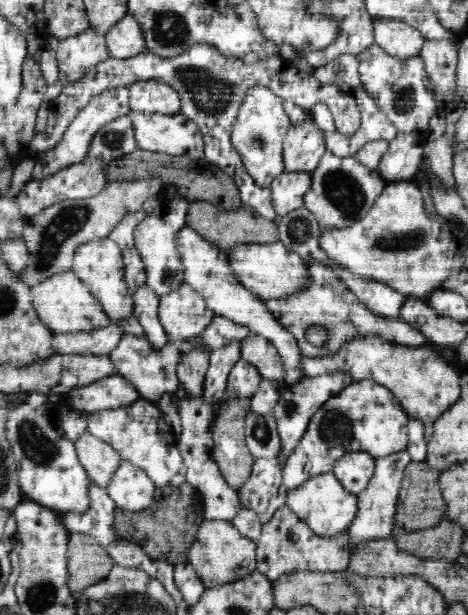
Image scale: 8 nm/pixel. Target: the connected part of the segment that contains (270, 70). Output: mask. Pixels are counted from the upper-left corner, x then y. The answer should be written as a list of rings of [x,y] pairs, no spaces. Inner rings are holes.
[[[196,44],[178,57],[161,58],[145,49],[129,60],[107,59],[87,70],[81,81],[66,84],[61,94],[49,103],[47,126],[43,132],[33,137],[29,149],[43,153],[55,148],[77,113],[80,113],[94,96],[111,88],[128,88],[137,82],[150,80],[157,80],[167,86],[172,85],[177,91],[181,99],[181,114],[188,117],[203,136],[204,158],[207,163],[217,165],[220,172],[231,176],[243,203],[249,204],[266,220],[274,220],[276,216],[270,204],[271,190],[255,184],[253,178],[246,173],[241,156],[230,140],[232,124],[238,116],[242,101],[245,101],[246,91],[251,86],[267,86],[279,98],[293,101],[305,111],[309,111],[318,103],[325,104],[334,118],[336,130],[345,137],[353,137],[361,123],[361,112],[357,108],[356,98],[345,94],[337,85],[321,84],[313,72],[297,71],[294,61],[268,59],[245,65],[242,60],[221,56],[211,45]]]

